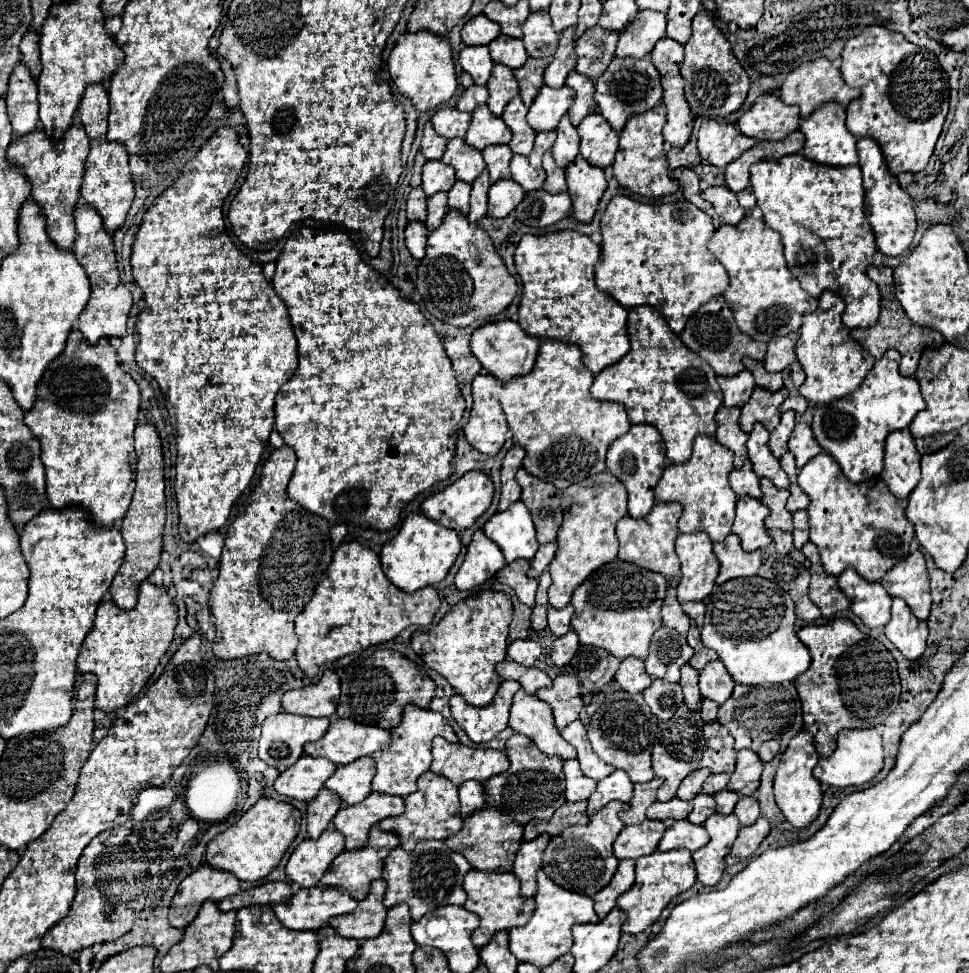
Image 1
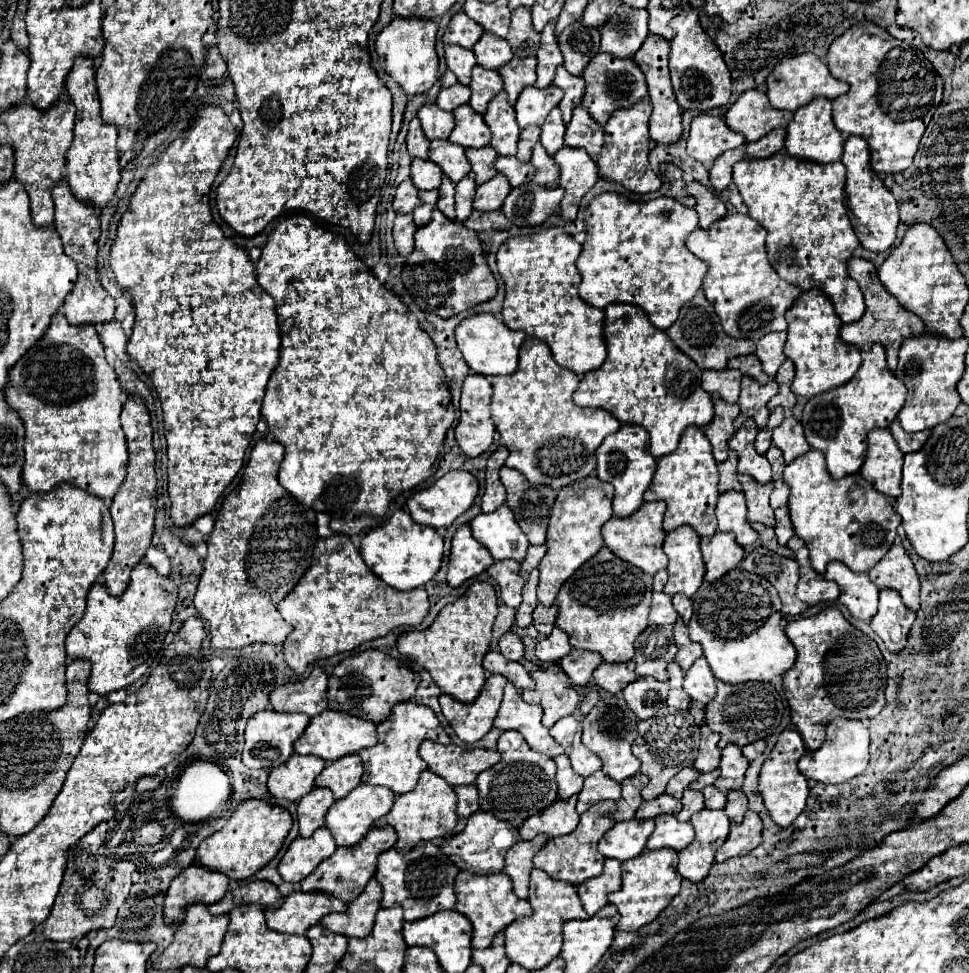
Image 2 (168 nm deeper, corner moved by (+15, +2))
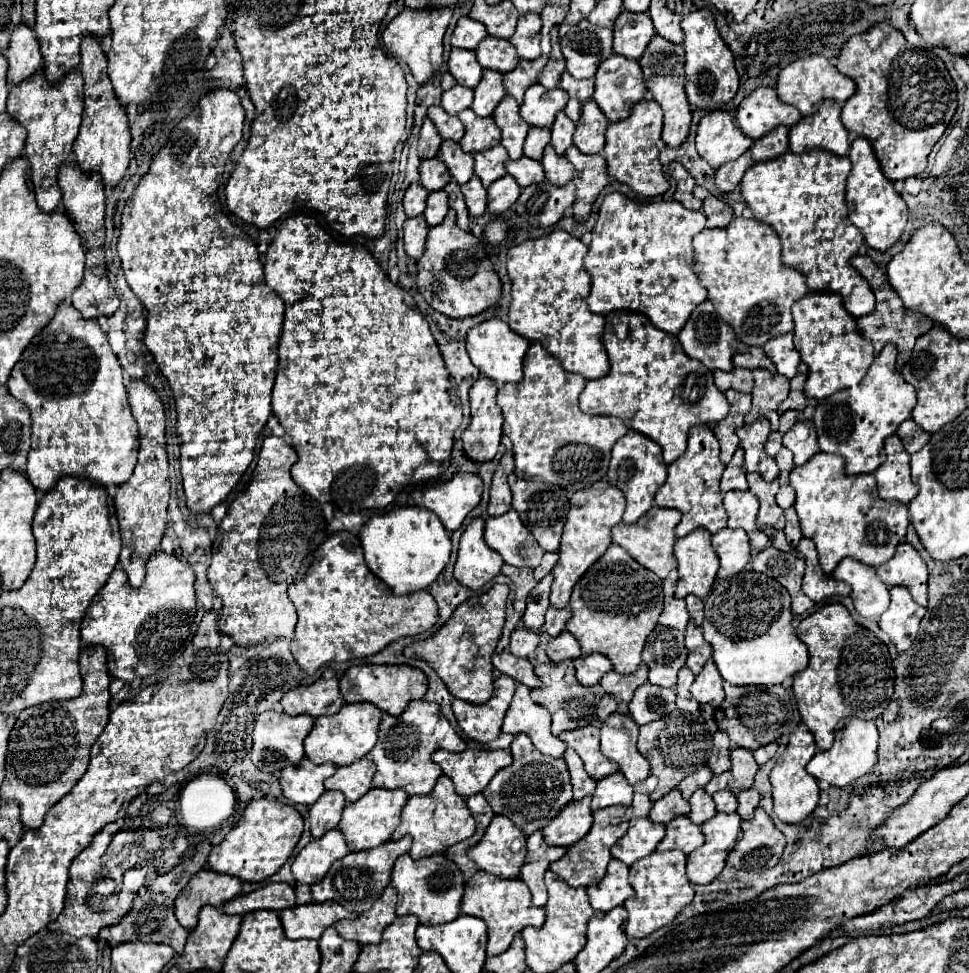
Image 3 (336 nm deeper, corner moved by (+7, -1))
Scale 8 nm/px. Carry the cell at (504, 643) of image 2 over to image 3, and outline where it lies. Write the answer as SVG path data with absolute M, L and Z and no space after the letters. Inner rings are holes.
M517 628L511 634L511 652L519 658L527 658L539 644L539 636L533 630L527 628Z

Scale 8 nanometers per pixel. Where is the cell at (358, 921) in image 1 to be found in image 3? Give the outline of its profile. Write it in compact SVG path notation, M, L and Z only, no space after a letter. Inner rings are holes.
M387 886L371 910L363 912L357 920L339 920L335 924L335 930L345 940L355 940L359 944L377 944L381 942L383 930L397 918L395 908L397 890L393 886Z

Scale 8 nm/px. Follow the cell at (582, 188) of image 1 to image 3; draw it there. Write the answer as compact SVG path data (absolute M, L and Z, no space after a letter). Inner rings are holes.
M575 146L565 152L565 158L575 166L573 182L577 186L577 200L573 204L573 216L579 224L583 224L591 214L593 202L607 184L607 164L603 156L587 156Z

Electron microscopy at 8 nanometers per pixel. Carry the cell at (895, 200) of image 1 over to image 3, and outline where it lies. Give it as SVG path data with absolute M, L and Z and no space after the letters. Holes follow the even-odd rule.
M855 138L849 150L849 158L853 162L851 174L847 178L847 206L849 206L849 220L863 232L865 242L875 250L887 250L891 248L905 224L907 224L907 204L905 200L895 192L893 182L885 178L881 172L881 166L873 154L873 146L865 138Z

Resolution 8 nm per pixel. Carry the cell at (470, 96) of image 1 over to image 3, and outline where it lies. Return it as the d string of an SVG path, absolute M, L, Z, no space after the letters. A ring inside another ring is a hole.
M461 84L453 86L451 90L445 90L443 98L441 98L443 110L447 110L451 116L469 108L471 102L473 102L473 90L467 88L467 86L461 86Z

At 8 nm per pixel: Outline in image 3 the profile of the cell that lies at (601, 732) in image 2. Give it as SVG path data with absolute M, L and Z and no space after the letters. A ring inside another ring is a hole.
M611 714L601 726L601 752L619 764L633 786L649 776L649 762L637 750L639 726L627 714Z

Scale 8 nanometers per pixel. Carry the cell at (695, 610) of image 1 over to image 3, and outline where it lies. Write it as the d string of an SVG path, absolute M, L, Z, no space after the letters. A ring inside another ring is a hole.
M687 596L685 602L687 602L689 616L693 618L693 622L695 622L697 626L701 626L701 622L703 622L703 600L697 598L697 596Z

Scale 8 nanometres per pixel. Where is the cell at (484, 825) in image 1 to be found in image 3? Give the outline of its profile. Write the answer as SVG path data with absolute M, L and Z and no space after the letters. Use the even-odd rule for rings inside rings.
M495 816L477 846L469 850L469 858L485 872L499 878L517 878L525 862L527 836L505 816Z

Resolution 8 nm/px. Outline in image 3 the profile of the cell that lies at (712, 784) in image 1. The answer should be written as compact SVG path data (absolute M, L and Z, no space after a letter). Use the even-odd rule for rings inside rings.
M730 771L725 772L725 774L713 776L713 778L711 778L711 782L705 786L705 790L707 790L711 796L713 796L715 792L719 792L719 790L725 790L725 788L728 788L730 777Z

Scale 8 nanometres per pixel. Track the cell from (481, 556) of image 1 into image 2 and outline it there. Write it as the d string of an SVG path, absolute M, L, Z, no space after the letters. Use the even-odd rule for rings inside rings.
M461 525L453 537L447 583L449 587L459 587L467 579L483 573L493 563L489 551L473 539L469 525Z

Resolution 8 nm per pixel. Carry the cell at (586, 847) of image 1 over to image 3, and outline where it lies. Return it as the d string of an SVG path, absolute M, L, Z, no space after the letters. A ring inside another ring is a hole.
M611 806L611 808L603 808L603 810L595 810L593 812L593 828L589 830L589 834L579 840L577 844L573 844L571 848L567 848L567 854L563 858L559 858L557 862L551 864L551 870L561 876L567 884L571 886L591 886L593 882L599 882L605 872L607 872L607 864L611 860L611 852L609 848L625 836L627 828L629 828L629 822L625 820L625 806Z

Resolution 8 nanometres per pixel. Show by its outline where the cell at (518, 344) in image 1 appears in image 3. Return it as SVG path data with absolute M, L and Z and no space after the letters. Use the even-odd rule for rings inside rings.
M501 318L485 320L477 326L473 326L467 334L467 352L471 356L471 362L479 368L479 372L491 380L495 380L499 386L507 382L521 382L523 378L523 358L529 348L529 340L515 334Z

